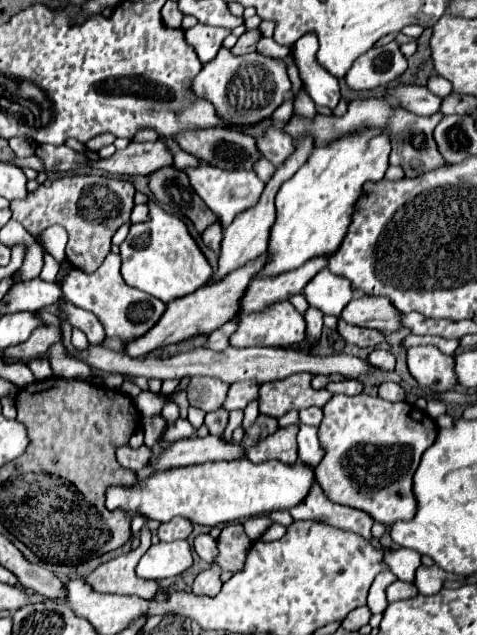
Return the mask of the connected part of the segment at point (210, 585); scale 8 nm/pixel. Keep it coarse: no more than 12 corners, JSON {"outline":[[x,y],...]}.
{"outline":[[220,569],[198,573],[192,591],[196,595],[218,595],[222,587]]}

